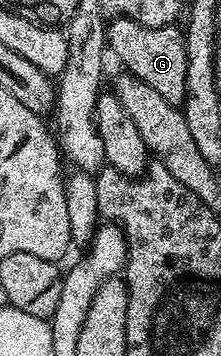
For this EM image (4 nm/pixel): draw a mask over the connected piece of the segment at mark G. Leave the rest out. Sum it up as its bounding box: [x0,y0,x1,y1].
[107,17,186,106]

